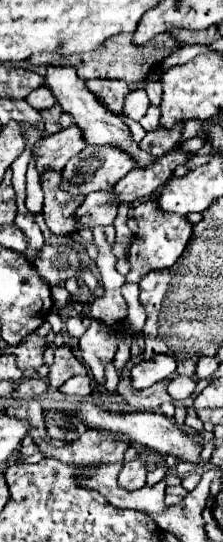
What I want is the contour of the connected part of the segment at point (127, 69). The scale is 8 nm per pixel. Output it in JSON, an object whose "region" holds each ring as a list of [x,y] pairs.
{"region":[[[118,34],[110,38],[104,46],[84,52],[84,54],[72,54],[72,56],[62,56],[62,54],[34,54],[28,58],[32,66],[74,66],[78,72],[78,78],[82,80],[92,80],[92,78],[116,78],[116,80],[126,80],[126,82],[138,82],[144,80],[144,76],[160,64],[172,50],[176,50],[178,42],[170,38],[170,34],[160,34],[158,38],[152,38],[146,46],[132,46],[128,34]]]}

